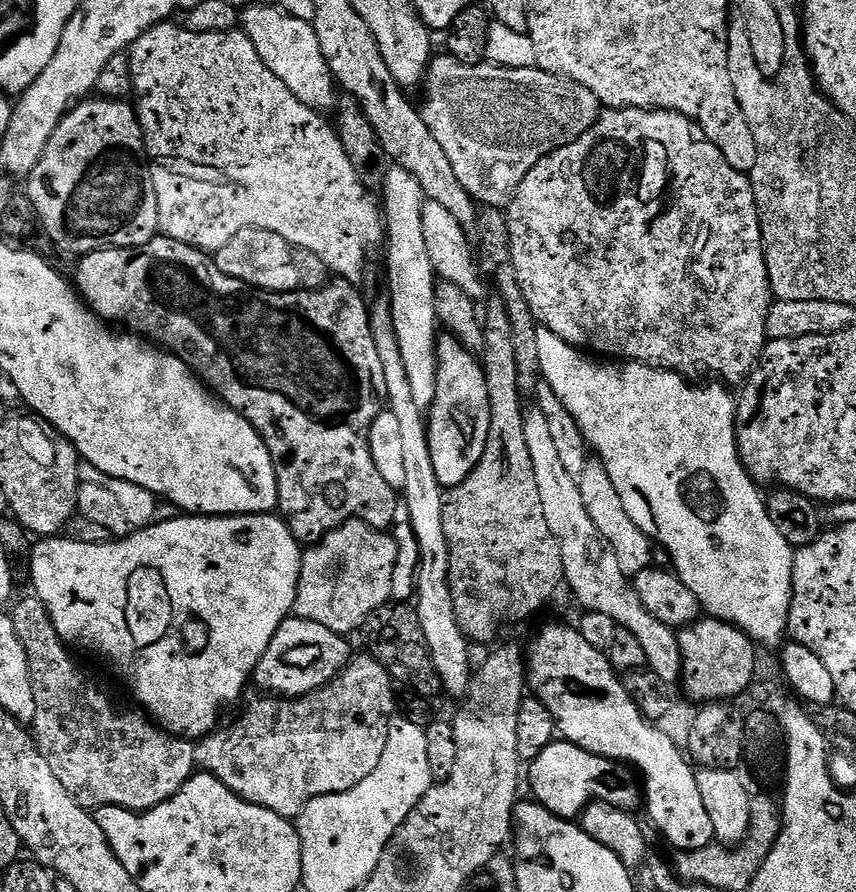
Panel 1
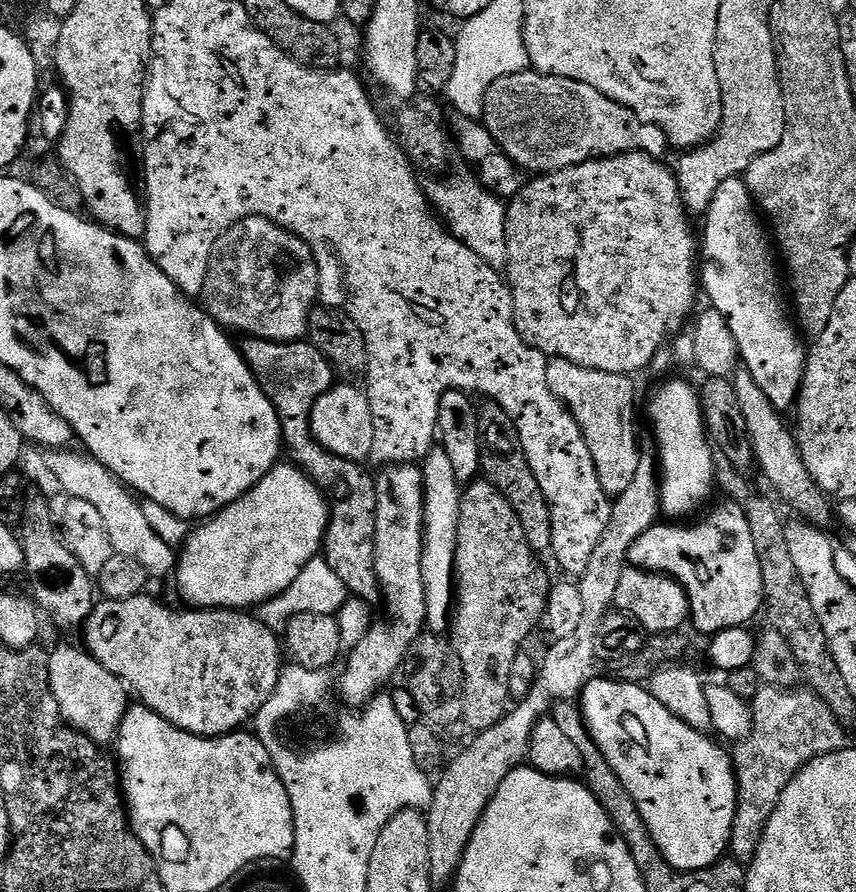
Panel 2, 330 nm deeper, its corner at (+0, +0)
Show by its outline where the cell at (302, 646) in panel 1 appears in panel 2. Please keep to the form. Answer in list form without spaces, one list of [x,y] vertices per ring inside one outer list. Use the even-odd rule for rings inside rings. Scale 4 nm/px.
[[[151,594],[135,596],[134,598],[122,598],[121,600],[105,600],[101,599],[97,603],[96,608],[88,619],[82,625],[82,633],[84,632],[83,647],[94,657],[99,664],[106,666],[106,670],[110,670],[119,679],[128,685],[133,693],[140,695],[139,703],[143,707],[149,708],[150,711],[156,712],[166,722],[170,722],[175,728],[181,728],[183,732],[189,732],[195,736],[227,736],[229,732],[235,732],[243,729],[244,724],[251,721],[258,714],[258,710],[262,710],[262,706],[274,694],[274,690],[278,686],[278,678],[286,667],[285,649],[282,647],[280,640],[273,629],[268,628],[258,618],[252,620],[247,611],[229,610],[227,608],[213,608],[211,610],[183,610],[184,612],[175,612],[172,608],[167,608],[164,604],[159,604]]]

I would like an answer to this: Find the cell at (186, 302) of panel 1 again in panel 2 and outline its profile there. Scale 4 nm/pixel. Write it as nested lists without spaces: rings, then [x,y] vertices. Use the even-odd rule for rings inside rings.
[[[248,338],[243,341],[242,355],[248,368],[254,374],[260,389],[270,398],[274,410],[280,419],[280,435],[283,447],[290,455],[291,463],[303,470],[318,487],[326,493],[328,501],[328,529],[324,532],[322,545],[323,559],[327,560],[330,570],[342,578],[342,582],[348,587],[349,593],[359,600],[369,604],[379,603],[382,598],[380,579],[376,577],[376,482],[373,473],[368,473],[364,466],[355,460],[344,460],[327,452],[317,440],[312,437],[310,417],[314,402],[322,398],[334,386],[334,373],[330,362],[311,342],[293,342],[279,344],[273,340],[257,340]]]

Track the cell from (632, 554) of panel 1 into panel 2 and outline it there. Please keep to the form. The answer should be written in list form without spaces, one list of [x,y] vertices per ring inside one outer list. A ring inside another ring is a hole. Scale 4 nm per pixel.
[[[557,356],[549,359],[546,366],[546,382],[553,394],[568,407],[574,422],[578,422],[601,481],[632,480],[634,470],[638,470],[641,453],[641,449],[636,448],[636,388],[632,385],[633,377],[606,374],[606,370],[590,370]]]

